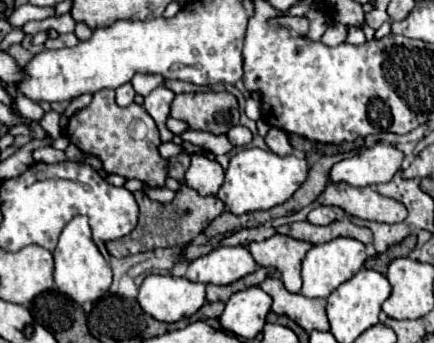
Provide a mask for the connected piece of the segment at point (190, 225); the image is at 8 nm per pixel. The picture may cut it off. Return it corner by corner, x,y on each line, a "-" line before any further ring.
181,152
181,154
173,156
173,158
169,158
169,162
167,162
169,176
175,178
181,184
181,188
177,190
173,202
169,202
169,204
151,202
145,192
141,192
141,190
135,192
135,200
137,200
139,210
141,210
139,226
129,236
123,236
123,238
117,238
113,242
107,242
107,250
109,250
111,256
125,258
125,256
131,256
131,254
137,254
137,252
155,250
155,248
169,248
169,246
189,244
199,234
203,234
203,230
209,226
209,222
215,220
225,210
223,202
219,202
217,196
199,196
193,188
189,188
185,184
185,170
189,168
189,160
191,160
191,156

